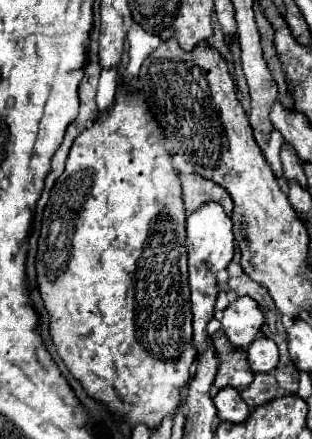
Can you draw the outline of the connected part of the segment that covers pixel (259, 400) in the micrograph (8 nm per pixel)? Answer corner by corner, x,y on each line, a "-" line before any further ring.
255,373
253,383
241,393
241,397
249,403
251,409
255,409
255,407
265,405
271,399
275,399
277,391
279,391
277,379
271,373

